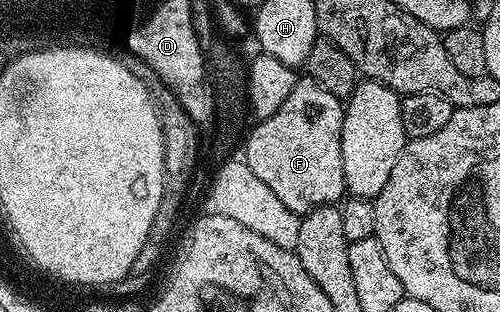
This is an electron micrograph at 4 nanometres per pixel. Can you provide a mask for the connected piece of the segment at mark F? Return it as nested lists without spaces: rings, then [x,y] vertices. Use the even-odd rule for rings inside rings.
[[[299,78],[277,114],[254,125],[256,128],[247,140],[247,165],[289,210],[306,214],[314,208],[338,205],[344,199],[345,170],[341,162],[344,107],[344,101],[329,94],[323,85]]]

